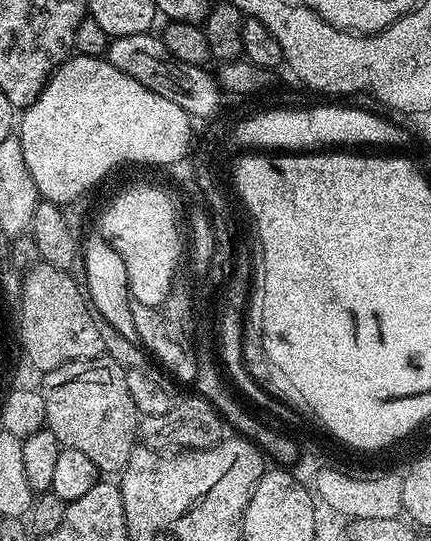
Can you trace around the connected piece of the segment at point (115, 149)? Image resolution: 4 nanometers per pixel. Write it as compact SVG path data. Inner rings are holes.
M73 56L52 71L52 77L40 95L19 115L18 137L22 156L26 156L26 168L30 168L30 176L34 176L41 199L68 204L77 191L84 190L88 183L99 178L108 166L120 162L120 159L168 161L177 158L184 150L185 139L194 136L191 124L189 114L178 108L174 100L150 92L138 84L138 80L126 76L126 72L118 72L118 68L103 57Z

